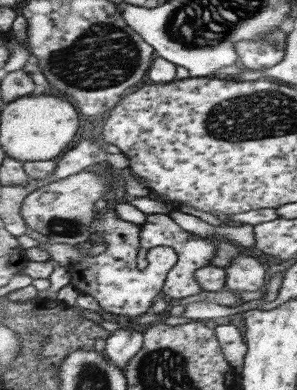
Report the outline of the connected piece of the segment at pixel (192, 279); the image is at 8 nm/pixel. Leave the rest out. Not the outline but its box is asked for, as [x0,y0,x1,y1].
[138,214,218,302]

